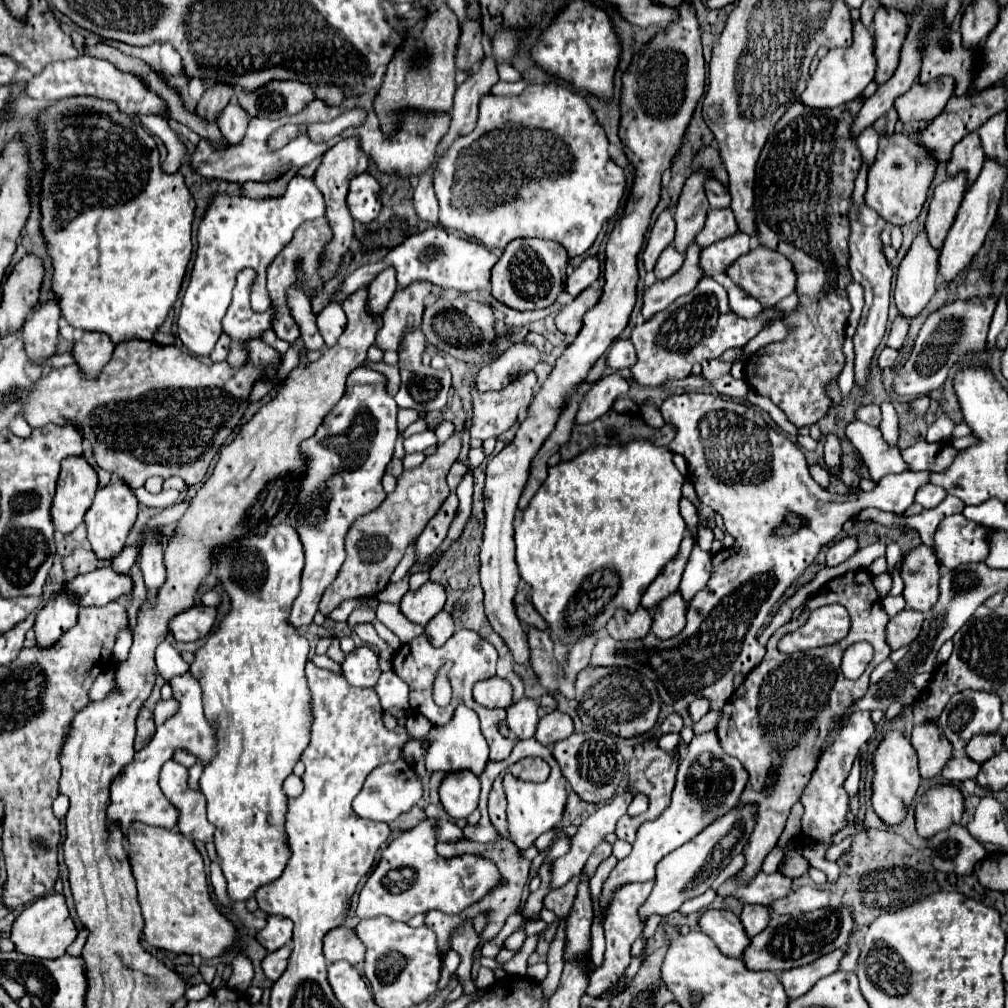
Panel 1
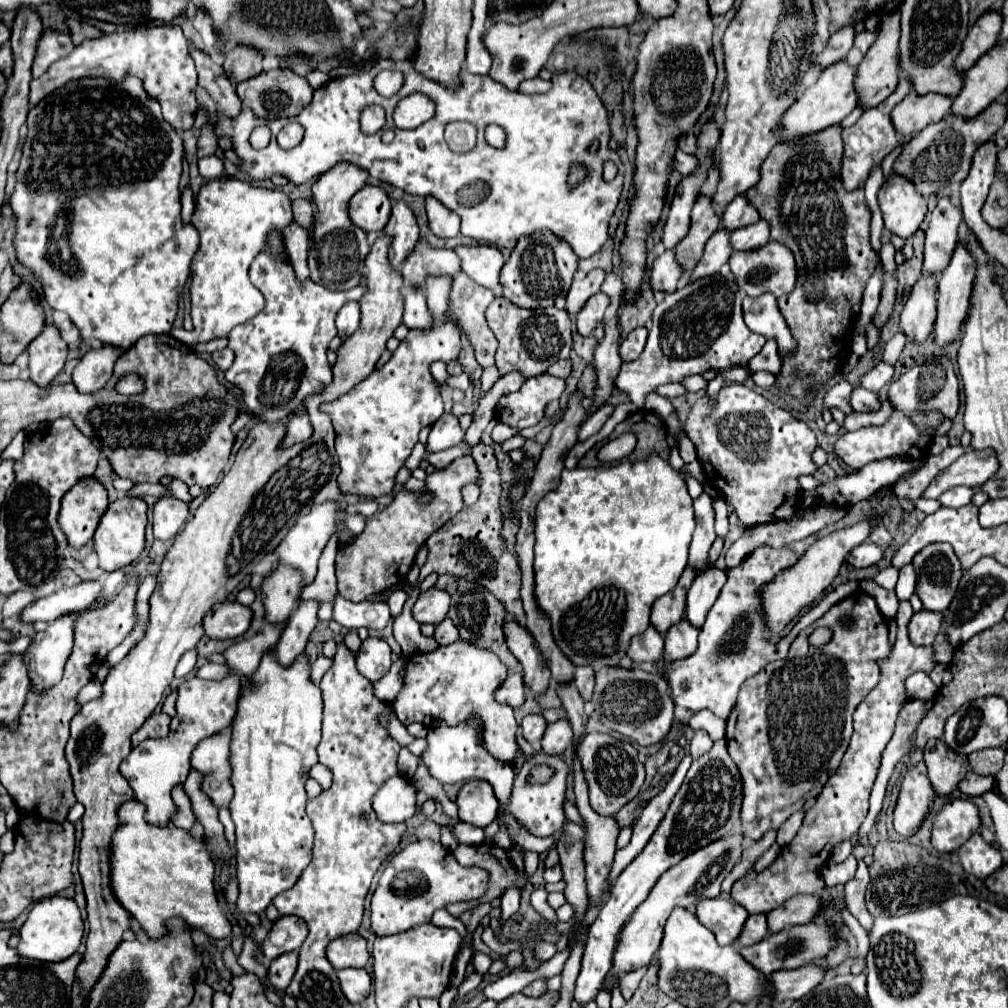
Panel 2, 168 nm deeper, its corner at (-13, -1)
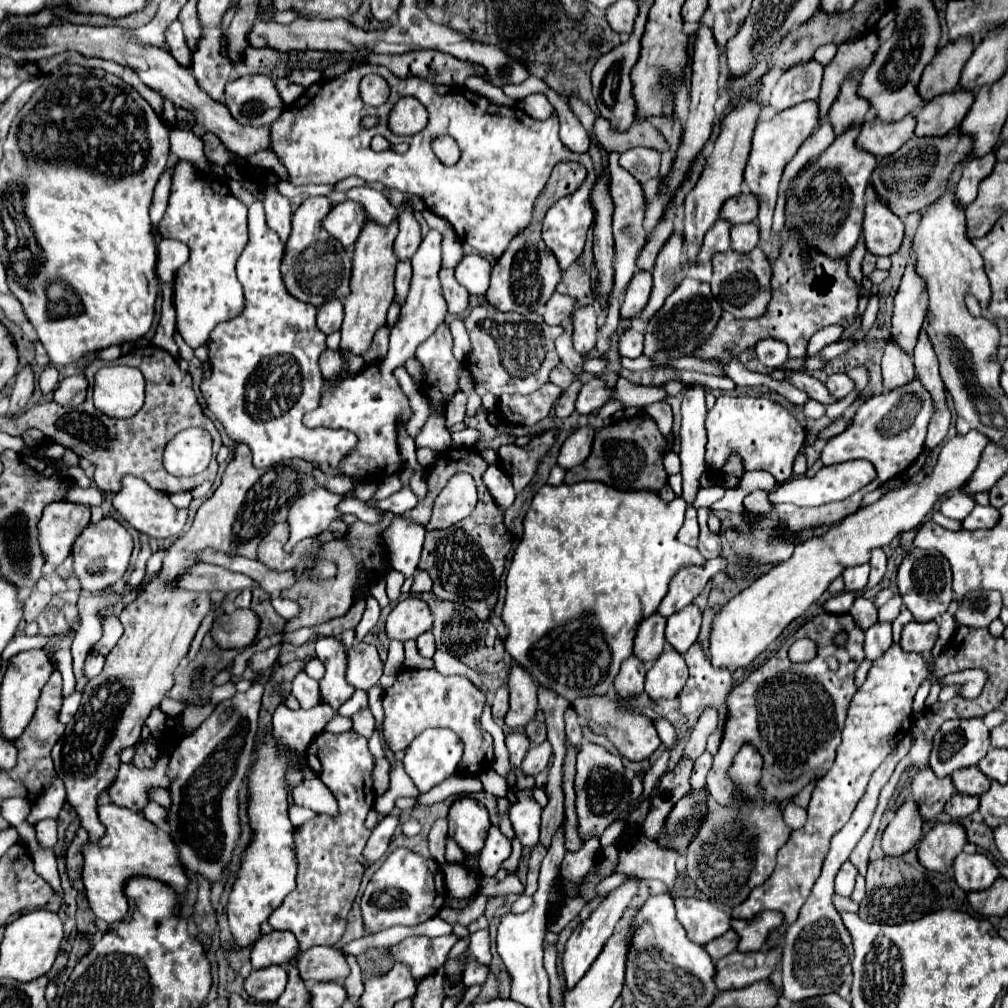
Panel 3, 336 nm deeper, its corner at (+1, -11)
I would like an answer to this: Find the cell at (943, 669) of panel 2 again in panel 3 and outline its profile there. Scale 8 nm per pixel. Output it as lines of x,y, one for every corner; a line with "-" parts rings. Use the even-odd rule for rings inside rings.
965,669
965,671
957,671
957,673
951,673
951,675
945,675
943,677
943,685
963,683
961,695
967,697
967,699
973,699
973,697
981,695
987,679
989,679
989,673
983,671
983,669

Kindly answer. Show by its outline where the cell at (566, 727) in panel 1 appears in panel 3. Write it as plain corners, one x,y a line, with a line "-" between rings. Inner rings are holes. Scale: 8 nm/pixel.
547,741
541,745
533,745
525,755
525,761
521,763
523,775
533,775
533,777
539,775
547,767
549,757
551,757
551,745

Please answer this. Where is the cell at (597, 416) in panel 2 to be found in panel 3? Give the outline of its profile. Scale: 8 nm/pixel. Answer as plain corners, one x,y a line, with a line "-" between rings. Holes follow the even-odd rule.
581,427
575,433
571,433
565,443
561,445
557,465
563,469
573,469
581,465
591,453
591,443
593,443
593,429
591,427

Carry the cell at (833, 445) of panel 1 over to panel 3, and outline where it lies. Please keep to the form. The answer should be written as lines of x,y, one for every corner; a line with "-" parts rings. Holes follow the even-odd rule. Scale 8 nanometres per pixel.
807,399
805,405
803,405
803,415
807,419
819,419
819,417
825,415
825,407
815,399

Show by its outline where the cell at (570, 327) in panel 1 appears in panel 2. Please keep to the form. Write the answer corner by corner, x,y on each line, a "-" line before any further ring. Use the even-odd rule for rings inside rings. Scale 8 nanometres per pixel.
595,293
593,297
589,297
589,301
583,305
583,309
577,313
577,331
583,337
589,337
591,331
599,325
603,325
603,313
609,305
609,297
605,293

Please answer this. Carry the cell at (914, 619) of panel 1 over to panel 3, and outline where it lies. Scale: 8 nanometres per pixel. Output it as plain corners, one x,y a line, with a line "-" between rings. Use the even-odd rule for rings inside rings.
911,621
903,627
901,649
913,651
913,653
927,653
933,649
937,641
937,633
939,633
939,625
935,621
929,621
929,623

